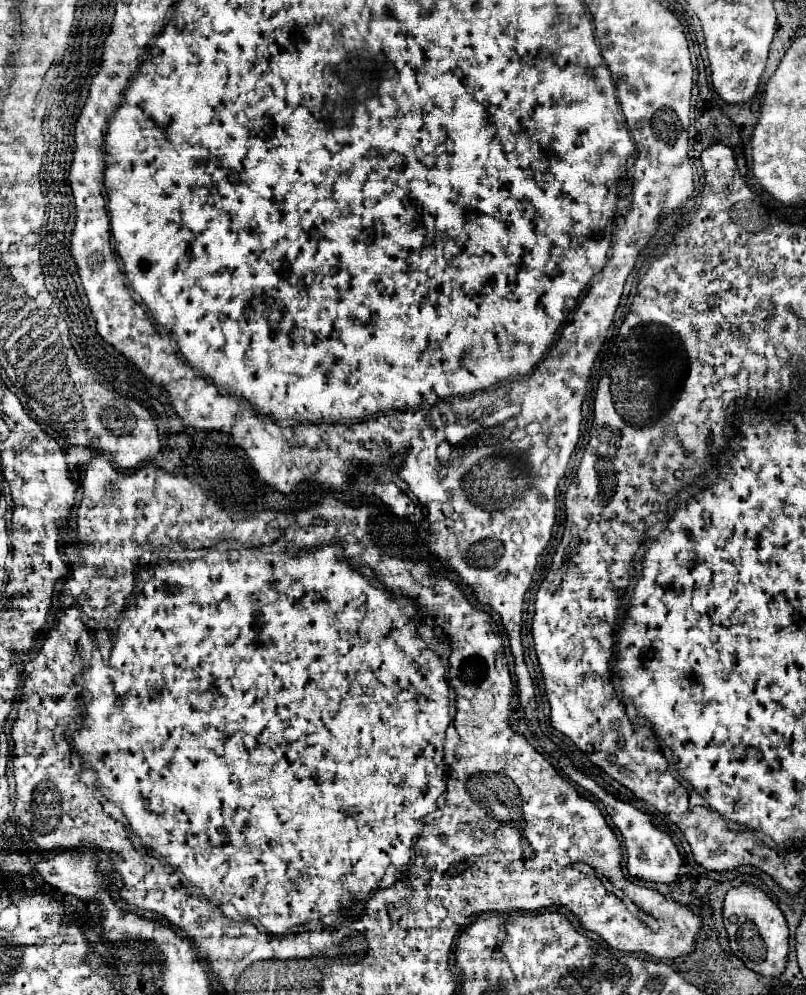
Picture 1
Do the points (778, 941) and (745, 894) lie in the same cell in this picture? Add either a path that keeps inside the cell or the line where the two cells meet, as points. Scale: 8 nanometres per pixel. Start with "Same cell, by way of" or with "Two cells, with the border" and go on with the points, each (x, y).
Same cell, by way of (768, 933)

